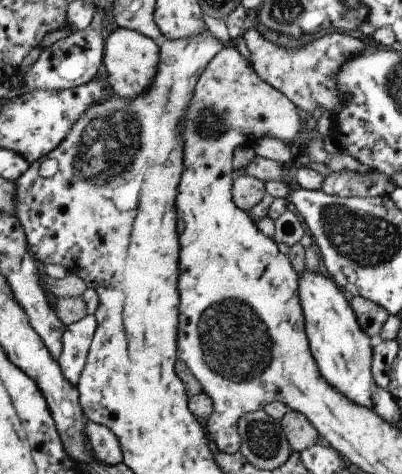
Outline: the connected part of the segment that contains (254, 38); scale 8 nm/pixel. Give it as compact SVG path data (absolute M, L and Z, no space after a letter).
M254 27L246 29L241 36L249 52L249 63L255 75L278 92L281 92L303 115L311 114L315 108L335 112L343 100L335 88L335 76L343 62L363 52L365 44L349 34L331 32L298 48L285 48L266 40Z

